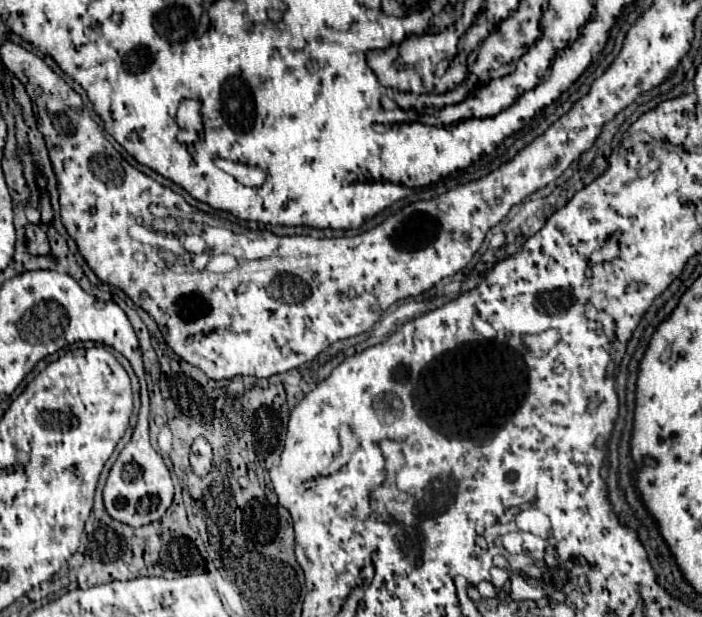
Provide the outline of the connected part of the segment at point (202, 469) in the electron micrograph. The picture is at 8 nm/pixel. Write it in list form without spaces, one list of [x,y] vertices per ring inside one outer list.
[[[197,438],[191,446],[191,454],[189,454],[189,460],[191,460],[191,468],[193,468],[193,474],[203,478],[211,472],[211,462],[213,462],[213,452],[211,452],[211,446],[205,438]]]

